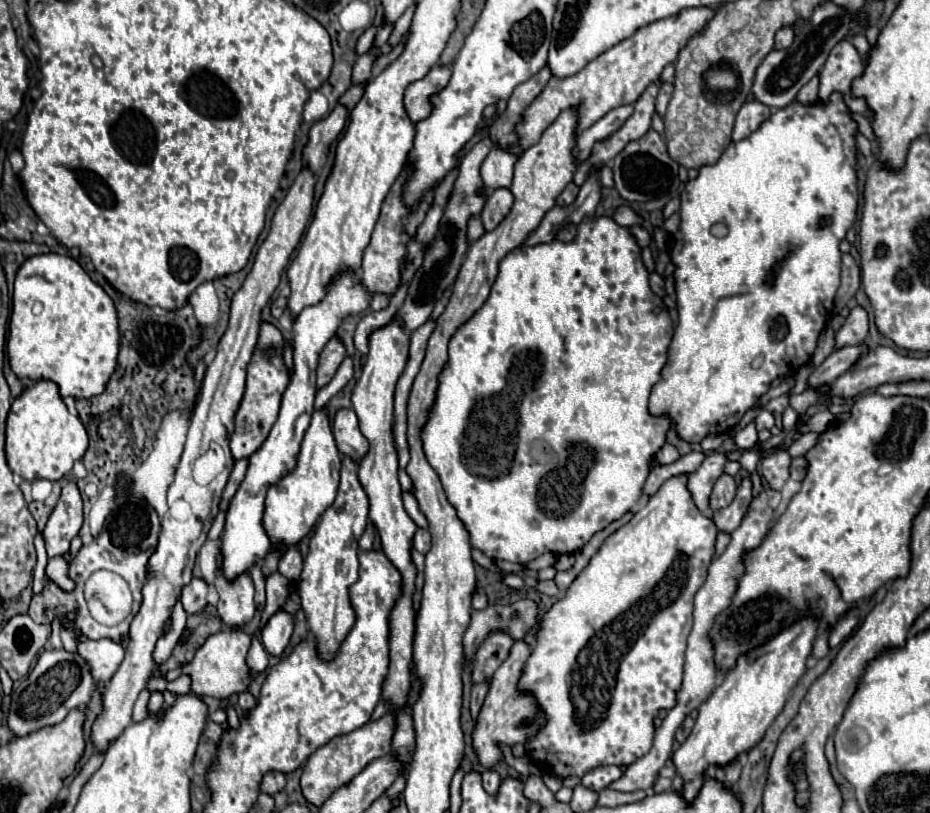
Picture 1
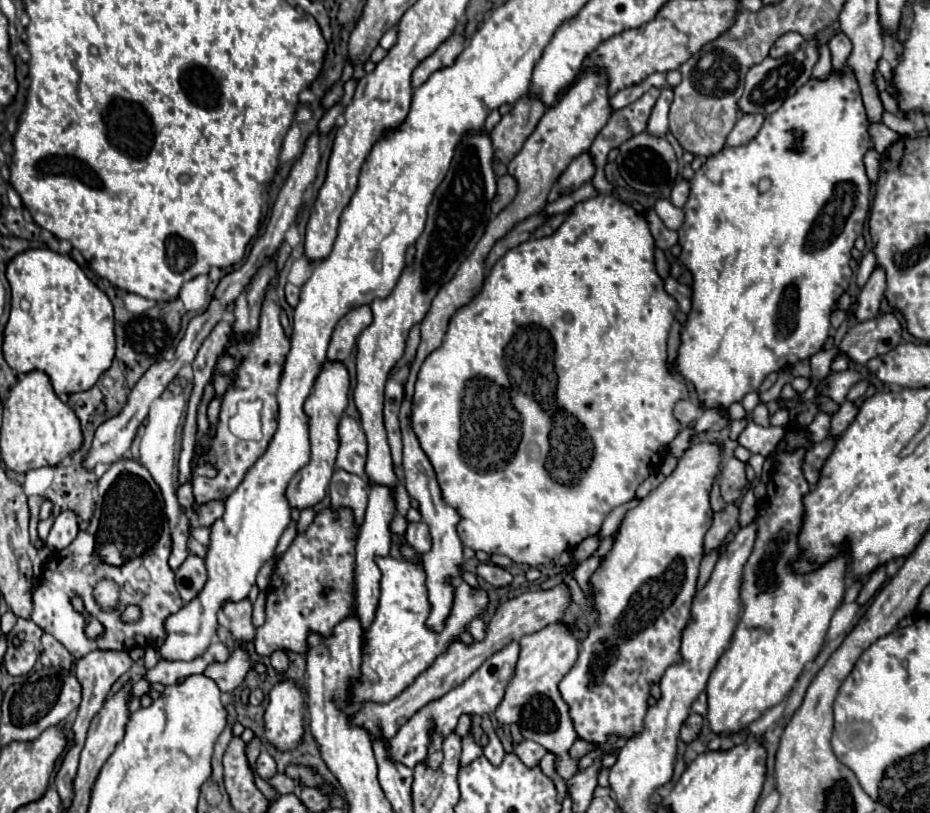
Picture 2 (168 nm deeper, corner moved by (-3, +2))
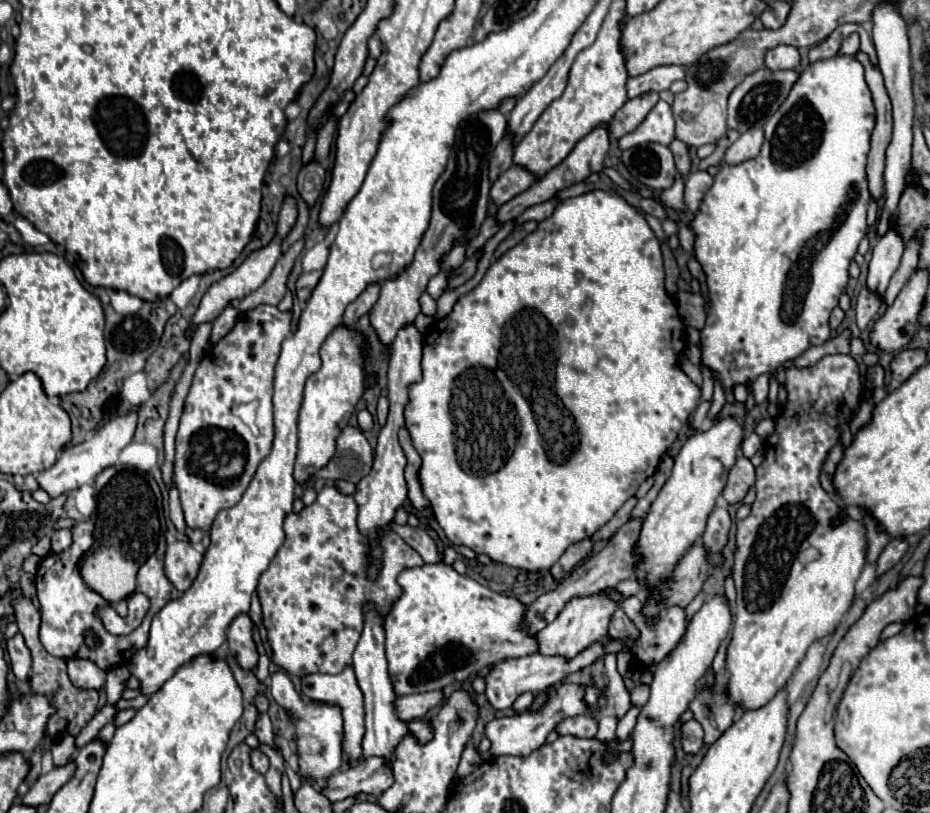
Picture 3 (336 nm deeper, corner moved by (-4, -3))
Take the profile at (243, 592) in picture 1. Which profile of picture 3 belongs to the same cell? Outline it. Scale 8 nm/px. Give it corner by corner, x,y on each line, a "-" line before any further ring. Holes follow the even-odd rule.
240,614
228,628
228,646
236,664
242,670
254,670
258,664
258,648
252,638
252,620
248,614

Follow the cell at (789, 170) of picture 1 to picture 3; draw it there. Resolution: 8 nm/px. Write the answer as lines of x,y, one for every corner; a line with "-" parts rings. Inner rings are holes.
832,56
826,60
818,60
814,64
808,64
808,68
800,72
784,104
766,122
764,126
766,140
756,158
746,160
736,166
728,166
726,162
720,164
720,172
714,176
714,184
700,204
700,210
692,222
692,230
696,234
696,258
706,272
706,284
708,284
708,292
712,300
708,308
706,326
700,332
702,362
712,372
718,372
726,392
732,392
734,384
744,384
744,386
752,384
760,374
774,372
780,364
798,358
806,348
814,344
822,344
830,338
830,326
828,326
830,312
834,306
838,306
838,296
846,290
850,262
858,250
860,240
866,236
866,230
868,230
866,208
870,204
870,192
866,184
866,156
870,150
870,134
874,130
874,124
876,124
876,110
874,110
868,84
864,80
864,66
854,56

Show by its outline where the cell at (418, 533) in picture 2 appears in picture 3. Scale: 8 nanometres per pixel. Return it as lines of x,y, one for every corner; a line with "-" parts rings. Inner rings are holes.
392,522
390,526
392,526
394,532
398,532
398,534
404,538
404,542
408,542
408,544
424,558
426,564
440,562
436,542
430,538
430,534
428,534
422,526
412,528
412,526
408,526
408,524
406,524
406,526
398,526
398,524
394,524
394,522

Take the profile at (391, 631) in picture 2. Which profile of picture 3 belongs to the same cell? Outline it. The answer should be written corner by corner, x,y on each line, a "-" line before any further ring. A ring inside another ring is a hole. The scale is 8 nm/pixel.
442,562
424,564
420,568
408,568
398,576
398,584
404,592
392,604
392,610
384,620
388,670
398,696
442,690
452,686
454,682
462,684
470,676
482,674
498,662
538,652
536,636
530,636
524,630
528,606
522,604
518,598
498,594
478,584
476,580
458,574
452,566
446,566

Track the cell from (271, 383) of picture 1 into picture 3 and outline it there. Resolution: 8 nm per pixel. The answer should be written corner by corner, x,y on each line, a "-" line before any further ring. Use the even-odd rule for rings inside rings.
268,304
256,306
244,312
236,326
220,342
210,346
200,360
180,416
174,456
174,484
180,494
188,528
210,530
216,514
242,498
258,464
270,454
274,438
274,368
280,356
280,344
290,334
290,324
292,310
280,312
276,306
-
250,400
258,400
260,406
258,436
248,432
244,424
238,424
230,412
234,404

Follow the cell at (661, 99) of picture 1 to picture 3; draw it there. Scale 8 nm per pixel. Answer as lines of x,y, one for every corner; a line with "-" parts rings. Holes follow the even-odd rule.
660,100
650,114
644,118
644,122
630,134
620,138
620,148
632,148
648,142
658,142
658,144
668,144
674,138
674,118
670,104

